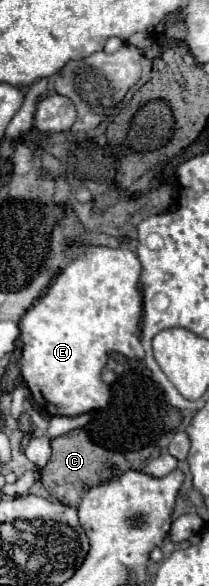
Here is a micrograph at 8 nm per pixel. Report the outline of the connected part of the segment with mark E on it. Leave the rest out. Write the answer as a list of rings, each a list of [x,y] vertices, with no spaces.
[[[125,247],[76,248],[72,250],[72,262],[60,272],[48,292],[24,314],[20,320],[22,358],[20,372],[30,388],[34,400],[46,408],[50,416],[78,416],[92,410],[102,410],[110,400],[110,386],[102,380],[102,370],[112,352],[128,358],[144,358],[140,344],[140,318],[142,318],[142,294],[138,290],[140,260]]]

